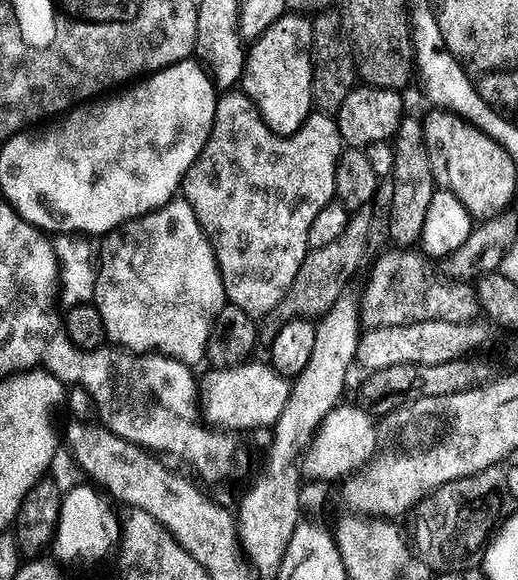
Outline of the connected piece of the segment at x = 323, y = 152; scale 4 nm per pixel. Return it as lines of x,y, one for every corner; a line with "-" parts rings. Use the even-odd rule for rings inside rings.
321,112
311,113
310,119
302,125
301,130
297,134
293,135
296,140
296,156
260,156
260,192
254,192
254,190
248,190
248,192
242,192
242,194
232,194
228,198
226,192
218,192
218,190
204,190
204,196
198,200
191,200
190,206
196,212
198,222
202,225
202,230
205,232
207,238
210,238
216,232
218,240
210,240
210,246
214,250
214,255
218,261
218,273
220,275
221,289
226,289
229,305
235,306
243,310
249,318
255,320
265,320
269,318
274,309
278,307
284,300
284,296
292,288
292,284
296,280
296,276
302,273
302,266
308,260
308,255
311,251
309,246
309,233
312,229
312,224
316,221
316,216
320,212
324,211
324,208
333,203
336,198
337,192
337,166
341,160
342,153
344,151
344,143
340,132
338,131
337,121
333,117
330,117

